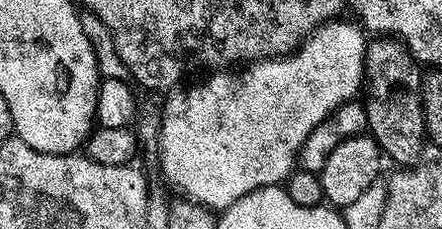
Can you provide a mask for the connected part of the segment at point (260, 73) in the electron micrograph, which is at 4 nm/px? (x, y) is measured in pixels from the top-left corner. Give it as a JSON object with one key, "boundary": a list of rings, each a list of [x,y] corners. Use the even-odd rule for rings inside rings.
{"boundary":[[[338,18],[321,25],[288,56],[250,63],[241,70],[246,72],[238,76],[213,74],[210,80],[186,92],[174,91],[161,116],[161,168],[166,178],[177,184],[181,191],[178,193],[206,208],[224,210],[251,191],[288,180],[307,134],[311,134],[311,130],[322,124],[339,105],[346,104],[362,91],[367,36],[356,23],[353,24]]]}

